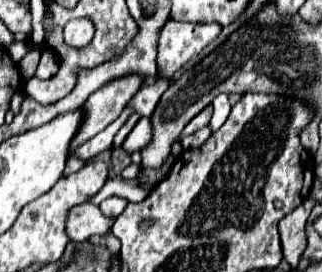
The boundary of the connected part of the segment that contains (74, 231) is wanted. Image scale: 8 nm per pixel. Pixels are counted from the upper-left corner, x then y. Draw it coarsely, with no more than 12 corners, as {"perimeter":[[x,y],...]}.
{"perimeter":[[92,203],[76,205],[66,233],[76,243],[104,235],[114,221]]}

